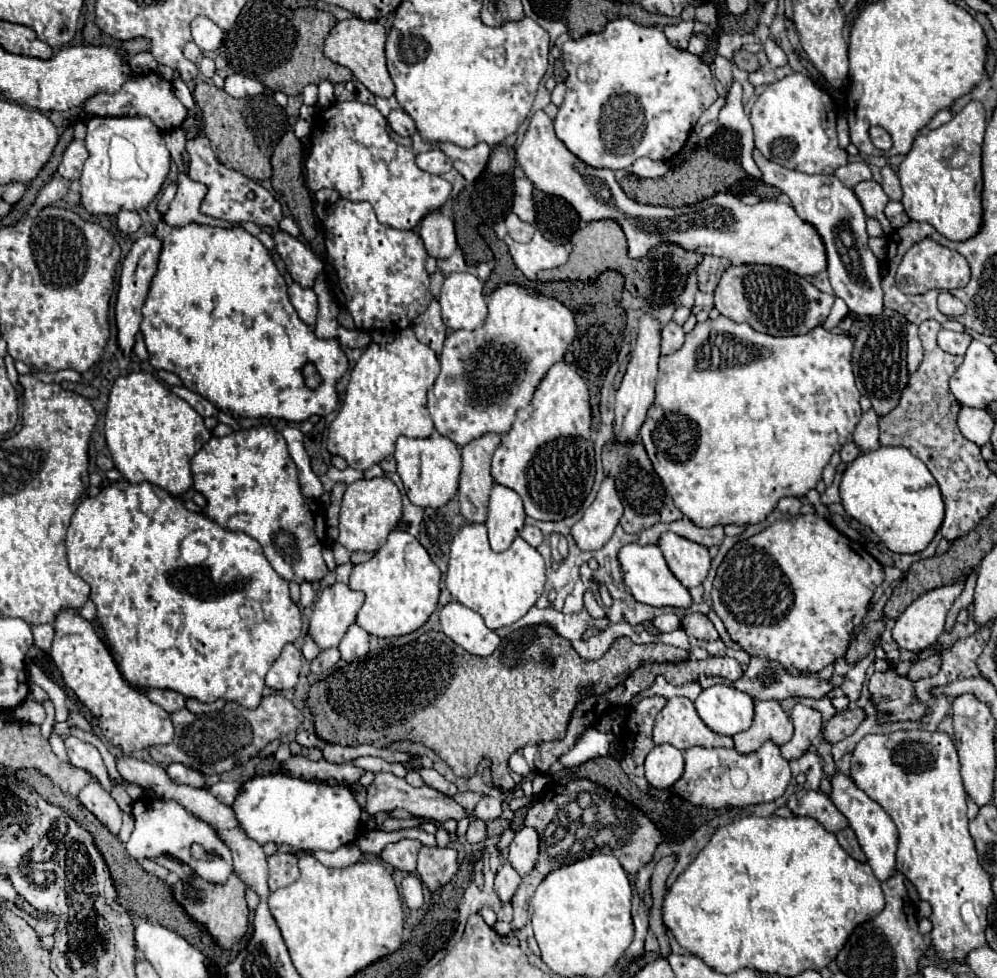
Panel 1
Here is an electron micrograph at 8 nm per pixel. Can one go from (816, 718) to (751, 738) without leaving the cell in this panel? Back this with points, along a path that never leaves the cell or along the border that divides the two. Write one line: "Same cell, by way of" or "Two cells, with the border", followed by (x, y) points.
Two cells, with the border (780, 747), (782, 747), (782, 745), (785, 745), (788, 741), (790, 741), (794, 734), (794, 726), (791, 717), (788, 713)

